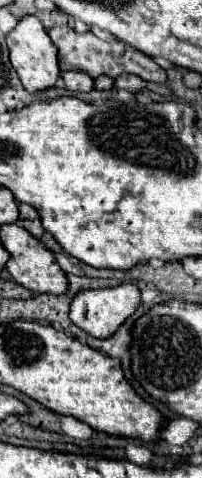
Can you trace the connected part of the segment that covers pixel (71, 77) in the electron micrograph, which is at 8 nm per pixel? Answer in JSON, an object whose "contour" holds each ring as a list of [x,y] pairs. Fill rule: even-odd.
{"contour":[[[62,72],[62,80],[68,90],[74,90],[74,92],[90,92],[92,90],[92,78],[84,72]]]}

